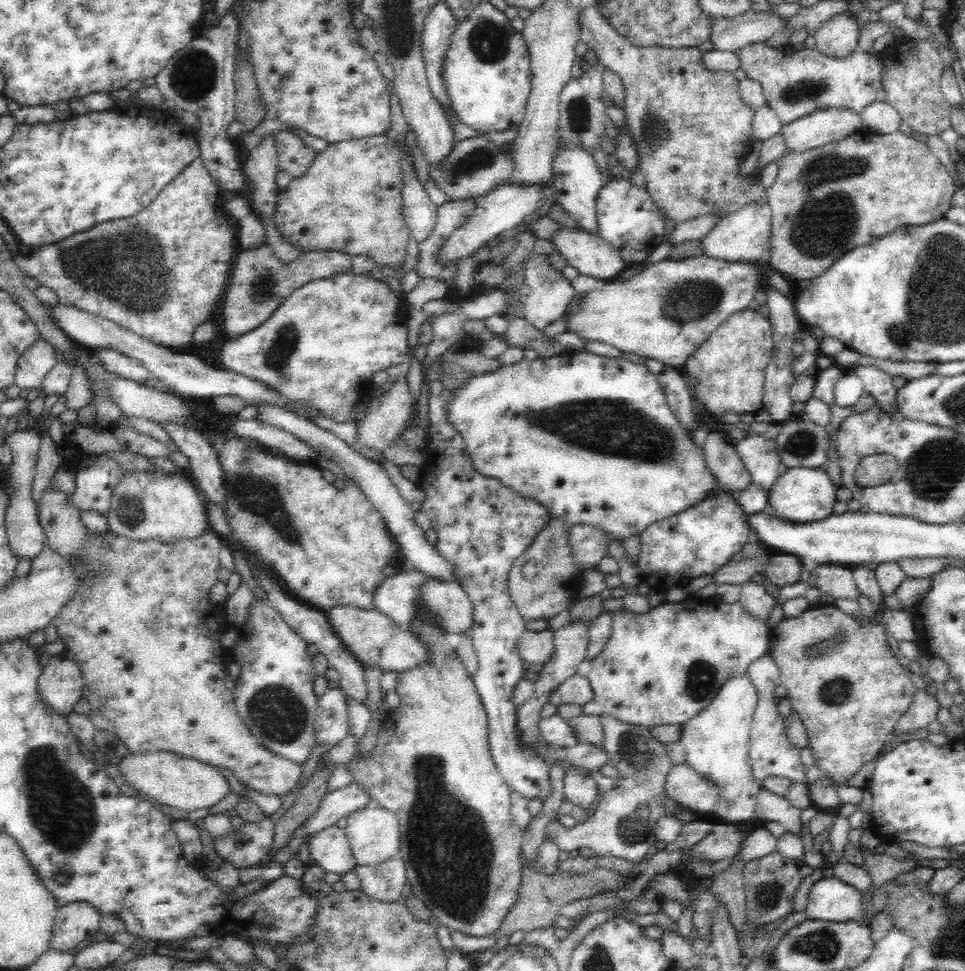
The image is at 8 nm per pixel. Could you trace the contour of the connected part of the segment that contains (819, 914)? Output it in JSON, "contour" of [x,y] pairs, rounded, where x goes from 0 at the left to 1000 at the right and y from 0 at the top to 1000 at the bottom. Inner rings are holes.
{"contour":[[[852,904],[839,917],[834,940],[839,947],[891,947],[893,920],[868,904]]]}

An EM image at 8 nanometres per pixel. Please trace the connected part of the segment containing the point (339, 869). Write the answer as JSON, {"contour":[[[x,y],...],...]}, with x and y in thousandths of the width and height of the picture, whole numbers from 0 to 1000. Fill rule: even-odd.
{"contour":[[[354,849],[340,851],[316,870],[319,889],[332,891],[338,899],[358,901],[369,892],[358,853]]]}

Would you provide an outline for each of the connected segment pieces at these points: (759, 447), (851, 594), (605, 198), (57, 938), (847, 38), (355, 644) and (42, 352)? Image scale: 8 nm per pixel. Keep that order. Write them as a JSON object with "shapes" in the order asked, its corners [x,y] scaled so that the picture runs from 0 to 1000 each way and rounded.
{"shapes":[[[[777,446],[762,458],[779,498],[798,504],[811,485],[804,454]]],[[[845,581],[840,584],[836,601],[865,617],[879,616],[888,619],[892,612],[881,583]]],[[[628,184],[619,204],[618,227],[618,241],[639,255],[650,271],[669,268],[689,240],[688,226],[678,205],[652,184]]],[[[90,929],[60,934],[55,947],[52,977],[76,979],[84,970],[99,962],[105,941]]],[[[877,11],[865,14],[845,31],[845,47],[855,57],[876,59],[889,47],[891,30],[889,19],[883,13]]],[[[351,623],[337,630],[348,655],[376,686],[395,688],[398,691],[425,690],[445,679],[440,663],[423,647],[411,644],[404,635],[392,628],[377,628],[362,623]]],[[[41,348],[33,357],[23,363],[17,377],[16,395],[33,402],[42,398],[46,387],[60,373],[60,363],[54,354]]]]}

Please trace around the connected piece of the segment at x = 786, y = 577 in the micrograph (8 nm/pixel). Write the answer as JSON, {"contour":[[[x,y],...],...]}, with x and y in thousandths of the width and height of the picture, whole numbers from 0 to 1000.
{"contour":[[[819,570],[798,572],[793,581],[792,591],[806,605],[817,604],[829,597],[831,576]]]}

